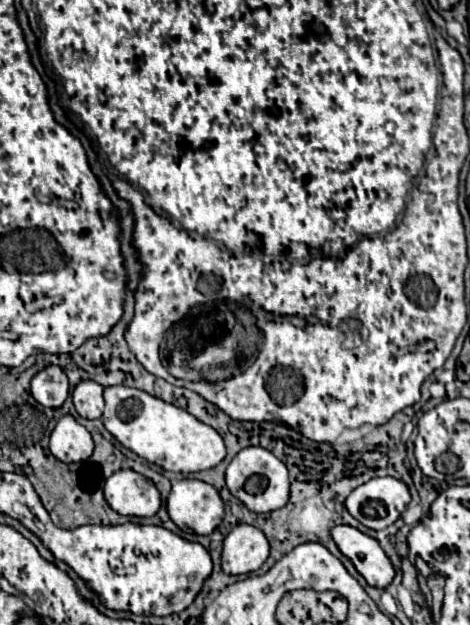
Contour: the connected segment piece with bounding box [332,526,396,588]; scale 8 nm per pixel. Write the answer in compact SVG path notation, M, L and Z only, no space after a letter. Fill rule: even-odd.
M352 526L332 528L332 538L340 552L352 560L356 570L370 586L386 588L394 580L394 566L374 538L362 534Z

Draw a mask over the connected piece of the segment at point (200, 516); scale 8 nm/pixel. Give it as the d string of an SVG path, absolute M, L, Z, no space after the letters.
M178 480L166 500L172 522L200 536L210 536L224 518L224 502L218 490L200 480Z

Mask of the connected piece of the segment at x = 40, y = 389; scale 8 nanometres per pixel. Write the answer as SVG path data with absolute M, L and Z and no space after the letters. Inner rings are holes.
M46 366L32 378L32 396L48 408L60 408L68 398L68 378L60 366Z

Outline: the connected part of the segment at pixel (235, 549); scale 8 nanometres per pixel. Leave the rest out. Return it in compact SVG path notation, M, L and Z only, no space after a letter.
M248 524L236 526L224 538L222 550L222 570L224 574L250 574L258 570L270 554L270 546L266 536Z

